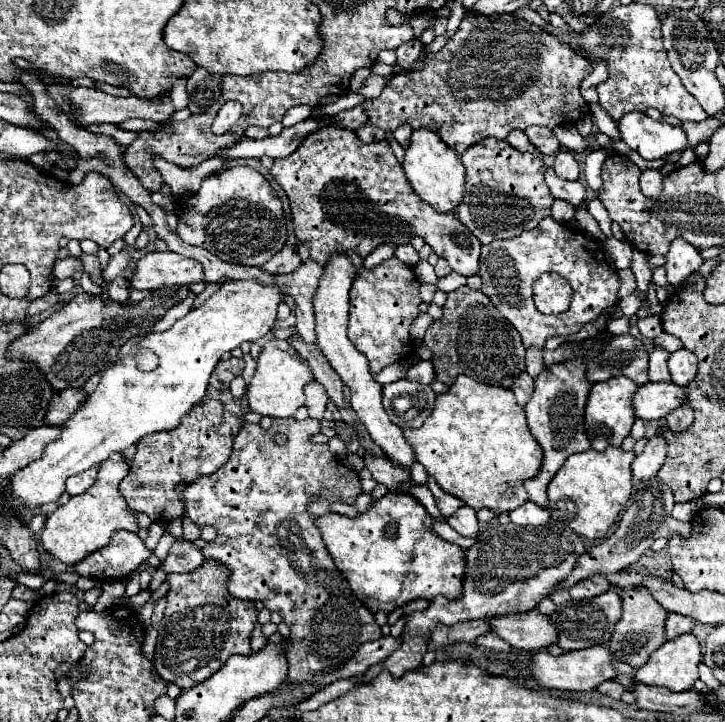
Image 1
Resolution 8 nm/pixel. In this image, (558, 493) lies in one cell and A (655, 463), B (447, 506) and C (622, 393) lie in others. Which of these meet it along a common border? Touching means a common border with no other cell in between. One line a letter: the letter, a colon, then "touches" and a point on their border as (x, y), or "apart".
A: touches (630, 468)
B: apart
C: touches (605, 448)

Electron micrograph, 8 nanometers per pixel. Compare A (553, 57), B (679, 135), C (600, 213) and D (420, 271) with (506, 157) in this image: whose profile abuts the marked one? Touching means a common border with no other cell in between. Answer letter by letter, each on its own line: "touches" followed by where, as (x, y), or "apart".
A: touches (481, 140)
B: apart
C: apart
D: apart

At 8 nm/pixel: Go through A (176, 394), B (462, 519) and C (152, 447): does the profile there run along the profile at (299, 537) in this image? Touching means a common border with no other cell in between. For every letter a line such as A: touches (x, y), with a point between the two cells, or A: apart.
A: apart
B: apart
C: touches (225, 462)

